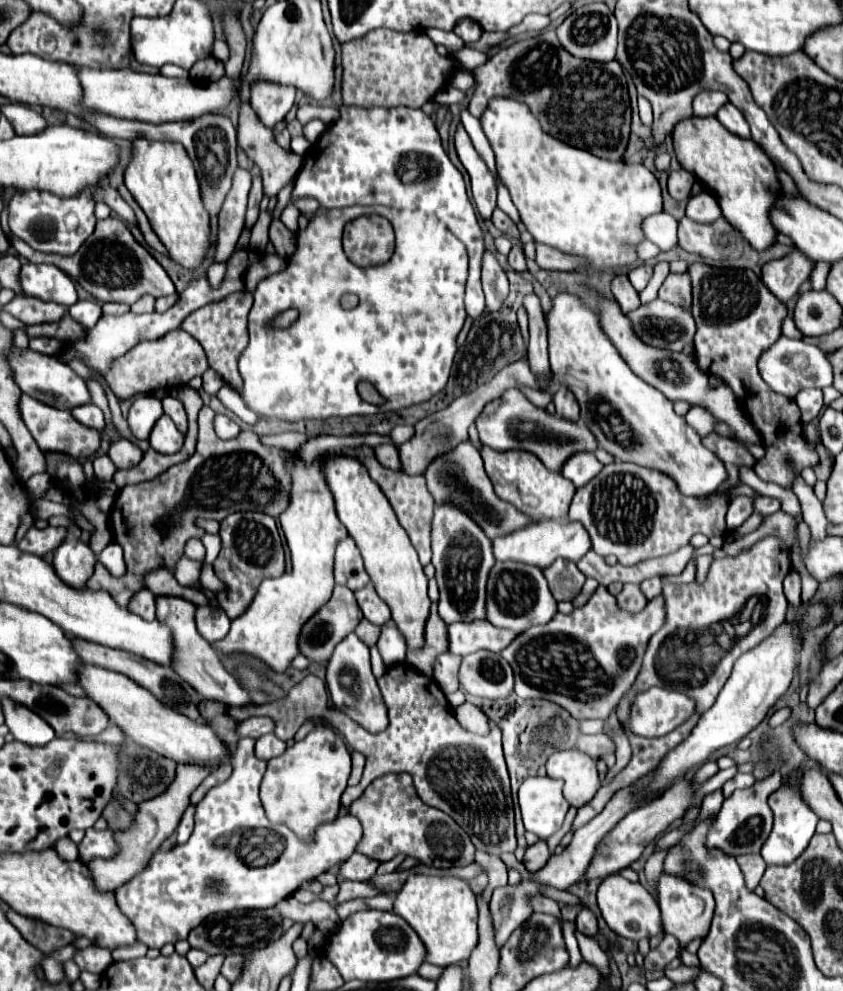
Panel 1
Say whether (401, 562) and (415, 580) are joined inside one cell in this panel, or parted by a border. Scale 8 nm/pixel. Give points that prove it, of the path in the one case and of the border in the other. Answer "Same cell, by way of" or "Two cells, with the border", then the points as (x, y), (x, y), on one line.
Same cell, by way of (405, 573)

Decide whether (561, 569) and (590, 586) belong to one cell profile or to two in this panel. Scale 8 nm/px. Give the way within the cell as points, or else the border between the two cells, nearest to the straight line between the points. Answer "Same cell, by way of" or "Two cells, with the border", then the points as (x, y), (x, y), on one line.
Two cells, with the border (572, 601), (581, 592), (583, 585), (585, 584), (586, 578)

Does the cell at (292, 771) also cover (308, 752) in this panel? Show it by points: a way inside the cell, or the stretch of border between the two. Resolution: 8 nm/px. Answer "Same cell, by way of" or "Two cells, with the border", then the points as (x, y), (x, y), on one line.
Same cell, by way of (301, 761)

